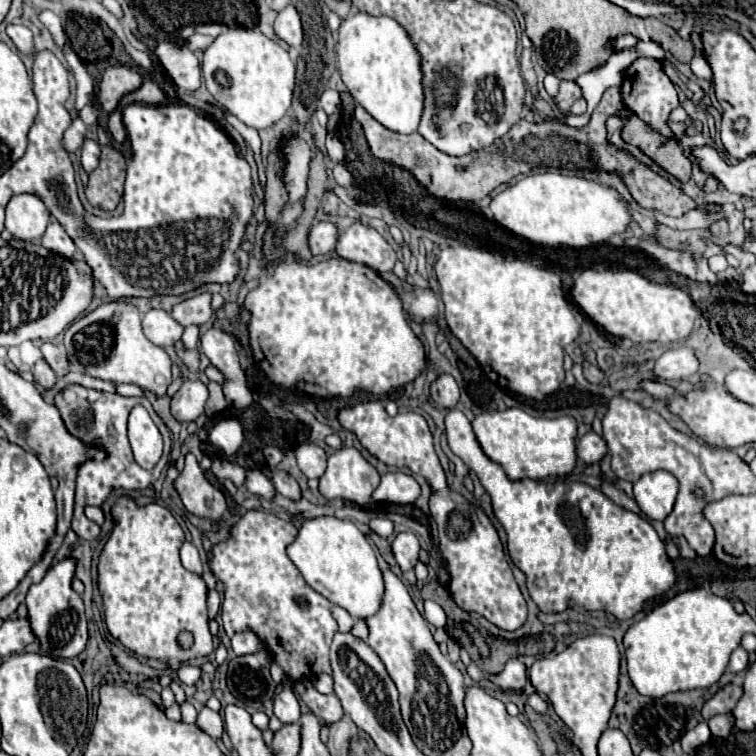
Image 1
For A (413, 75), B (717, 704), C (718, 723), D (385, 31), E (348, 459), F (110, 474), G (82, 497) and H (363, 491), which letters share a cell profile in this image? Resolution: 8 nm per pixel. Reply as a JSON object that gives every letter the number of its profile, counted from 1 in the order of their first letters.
{"A":1,"B":2,"C":3,"D":1,"E":4,"F":5,"G":5,"H":4}

